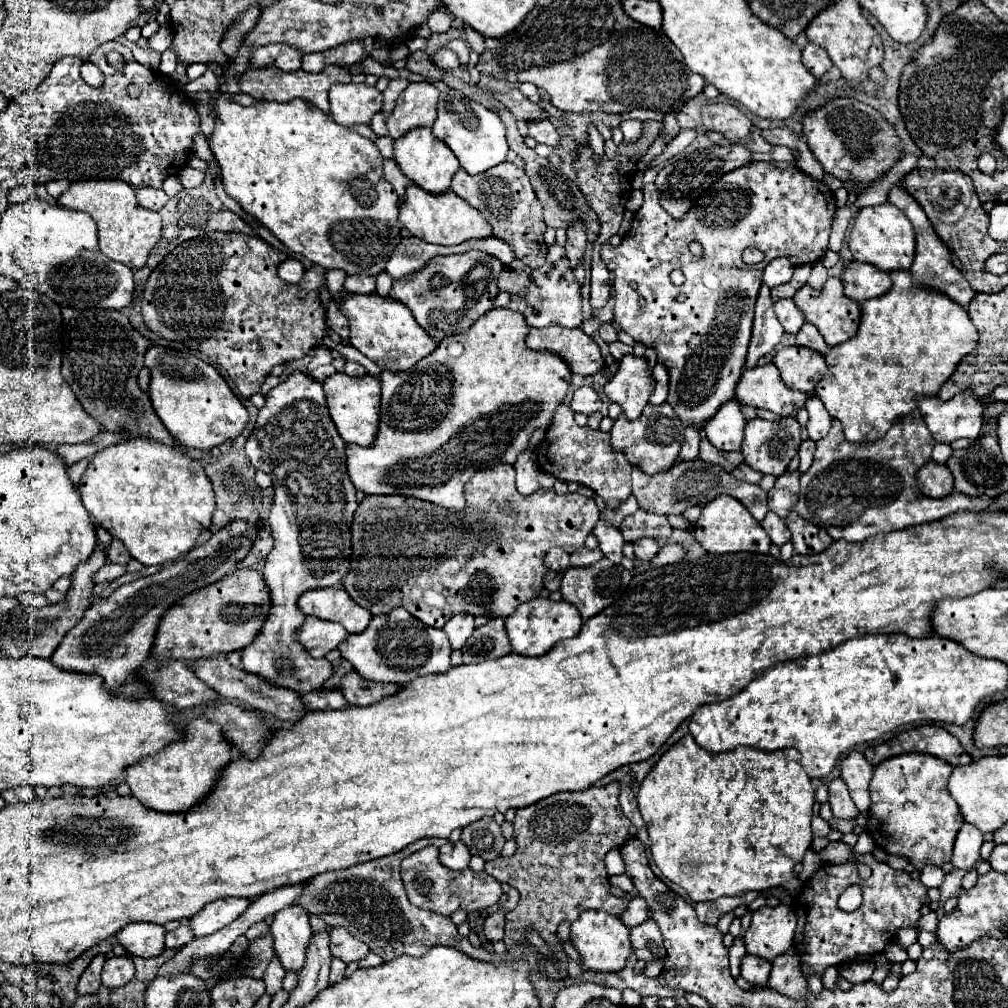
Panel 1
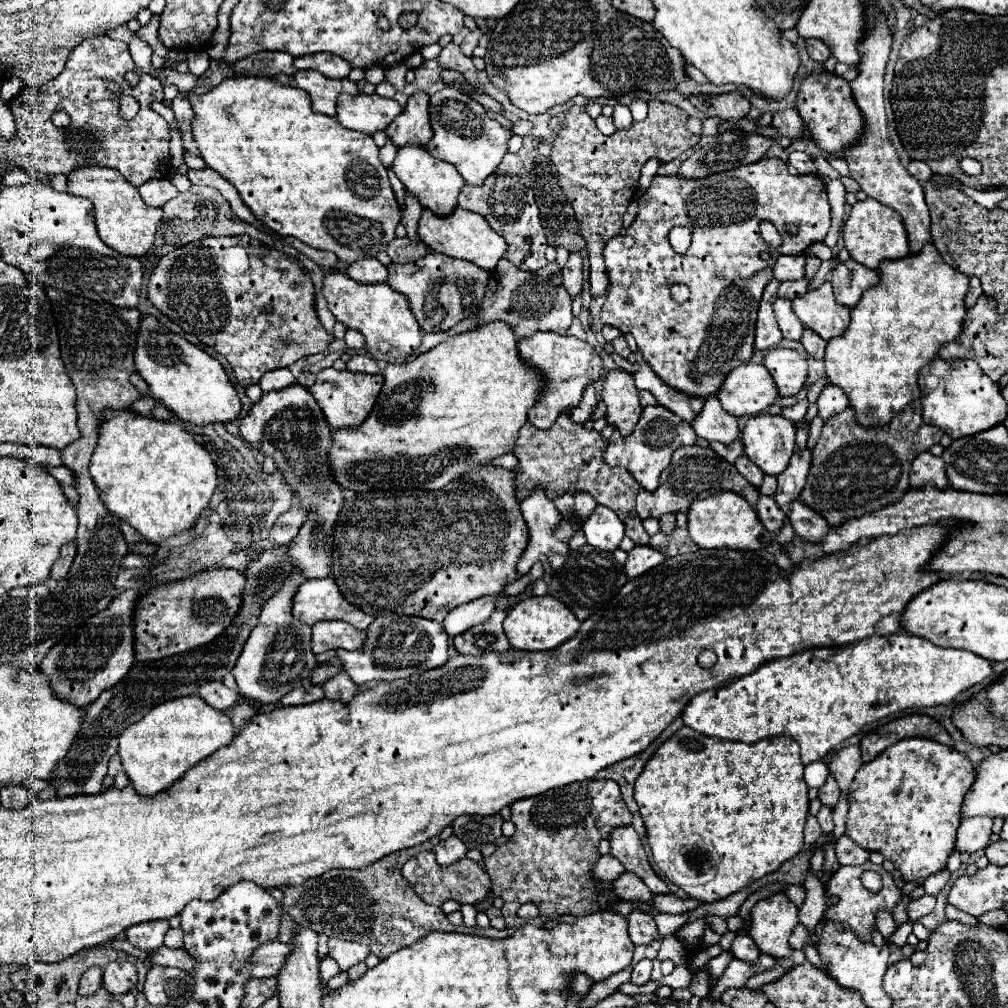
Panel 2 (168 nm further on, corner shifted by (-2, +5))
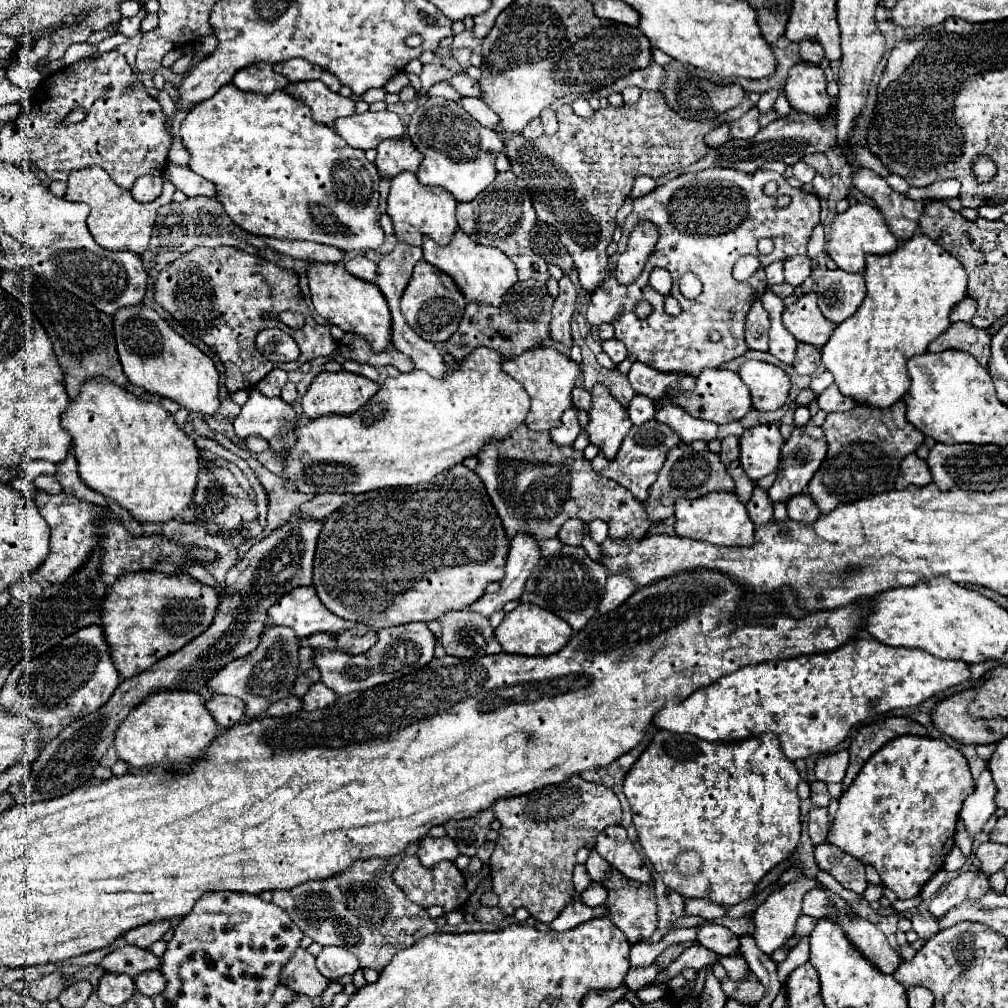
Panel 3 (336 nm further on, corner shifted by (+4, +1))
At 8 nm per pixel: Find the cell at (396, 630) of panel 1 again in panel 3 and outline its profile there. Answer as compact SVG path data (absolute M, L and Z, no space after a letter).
M406 623L380 629L378 639L380 641L364 655L350 655L338 649L318 649L312 661L314 667L318 667L320 671L320 681L328 689L334 689L336 695L346 695L398 679L410 671L424 667L434 657L434 637L426 627L426 623Z

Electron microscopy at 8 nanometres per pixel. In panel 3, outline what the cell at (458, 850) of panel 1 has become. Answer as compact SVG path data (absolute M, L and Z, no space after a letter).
M426 835L426 839L420 839L420 847L418 847L416 855L424 867L432 867L444 859L456 861L460 851L458 851L454 839L450 839L450 837L434 839L434 837Z

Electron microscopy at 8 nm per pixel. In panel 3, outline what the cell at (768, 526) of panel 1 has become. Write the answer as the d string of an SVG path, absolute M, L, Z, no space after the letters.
M762 487L754 489L754 493L752 493L746 509L748 509L750 519L756 525L764 525L764 523L768 523L772 519L772 503L768 499L768 493Z

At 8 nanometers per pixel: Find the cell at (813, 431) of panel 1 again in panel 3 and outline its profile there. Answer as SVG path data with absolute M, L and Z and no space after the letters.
M834 383L828 389L824 389L818 395L816 401L818 401L820 409L826 411L826 413L832 413L832 411L850 411L850 409L854 409L858 405L858 403L854 403L854 399L842 395L838 391L838 385L834 385Z

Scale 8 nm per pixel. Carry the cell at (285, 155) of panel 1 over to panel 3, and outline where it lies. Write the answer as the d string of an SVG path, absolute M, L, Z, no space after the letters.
M232 83L224 85L212 99L188 111L180 139L190 153L188 167L216 185L216 197L228 217L246 233L274 239L302 239L338 247L342 251L378 249L384 231L378 225L378 185L380 175L362 149L350 147L334 129L310 119L310 109L286 91L270 95L240 91Z

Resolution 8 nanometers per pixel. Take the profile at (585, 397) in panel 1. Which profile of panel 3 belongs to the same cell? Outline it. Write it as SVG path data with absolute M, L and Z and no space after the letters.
M570 407L570 409L562 415L562 419L560 419L560 421L562 421L560 427L556 427L556 429L550 431L550 439L552 439L556 445L572 445L572 443L576 441L576 437L580 435L582 427L580 427L580 423L578 423L576 413L578 413L578 407Z

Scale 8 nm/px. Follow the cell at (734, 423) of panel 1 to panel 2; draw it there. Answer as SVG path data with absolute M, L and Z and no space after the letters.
M710 397L694 421L694 431L698 437L706 441L720 441L720 443L732 443L740 437L738 419L734 415L728 415L724 407L720 407L720 401L716 397Z

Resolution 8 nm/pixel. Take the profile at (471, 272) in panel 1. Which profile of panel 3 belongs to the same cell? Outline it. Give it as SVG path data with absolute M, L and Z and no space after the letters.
M426 261L416 263L412 279L402 295L402 313L408 321L408 325L422 339L432 341L432 343L448 341L454 335L454 331L458 329L458 323L464 315L464 307L466 307L466 301L464 301L462 293L458 291L454 281L446 273L442 273L440 269L432 267Z

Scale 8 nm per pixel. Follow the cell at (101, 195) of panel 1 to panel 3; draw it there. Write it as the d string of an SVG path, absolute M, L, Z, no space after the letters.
M86 167L72 171L68 177L68 191L64 195L68 201L82 201L90 205L88 215L88 229L94 237L94 241L112 251L132 251L132 253L144 253L150 241L152 225L156 219L156 209L160 207L156 201L152 203L138 203L134 201L132 193L118 187L114 179L102 169L102 167Z

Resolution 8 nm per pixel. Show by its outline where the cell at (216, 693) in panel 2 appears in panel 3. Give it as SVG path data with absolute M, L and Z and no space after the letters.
M214 695L214 699L206 703L206 709L212 713L220 727L232 727L246 717L242 699L230 695Z

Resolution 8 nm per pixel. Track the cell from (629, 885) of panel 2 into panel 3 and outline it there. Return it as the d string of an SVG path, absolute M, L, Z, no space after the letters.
M590 883L588 889L582 891L580 899L588 907L598 907L598 905L602 905L606 901L606 889L600 883Z

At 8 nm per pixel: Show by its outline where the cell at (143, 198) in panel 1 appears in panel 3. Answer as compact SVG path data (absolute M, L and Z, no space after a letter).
M146 175L146 177L138 177L134 187L132 187L132 195L136 201L140 203L148 203L160 197L162 193L162 177L160 175Z

